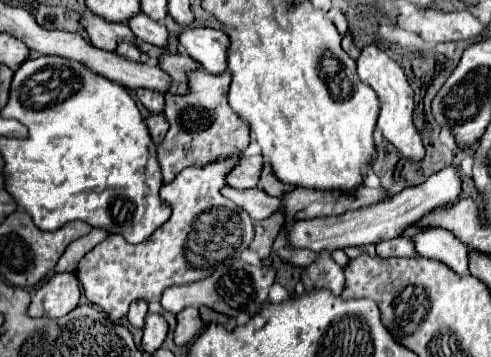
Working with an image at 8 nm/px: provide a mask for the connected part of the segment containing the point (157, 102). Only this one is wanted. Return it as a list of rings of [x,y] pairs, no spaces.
[[[136,91],[136,97],[140,99],[140,103],[150,111],[150,113],[162,113],[164,109],[164,95],[156,93],[156,91]]]

